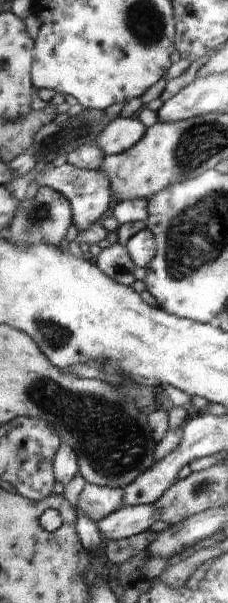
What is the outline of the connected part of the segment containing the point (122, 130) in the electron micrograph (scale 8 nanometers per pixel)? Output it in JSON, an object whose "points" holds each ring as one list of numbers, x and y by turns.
{"points":[[136,115,129,118,118,116,103,129,96,138,95,144,105,156,116,155,132,147,145,131,145,125]]}

